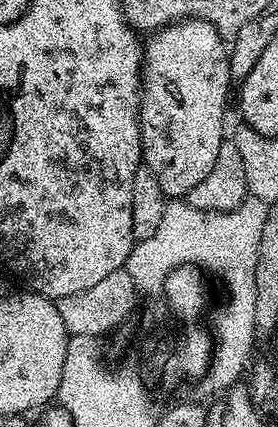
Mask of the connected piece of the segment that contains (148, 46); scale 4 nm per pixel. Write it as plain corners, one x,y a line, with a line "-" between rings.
178,20
159,30
143,45
140,89
140,150
142,164
154,172
164,195
184,198
202,182
217,161
218,148
226,139
224,111
228,108
228,84
233,83
225,37
205,20

